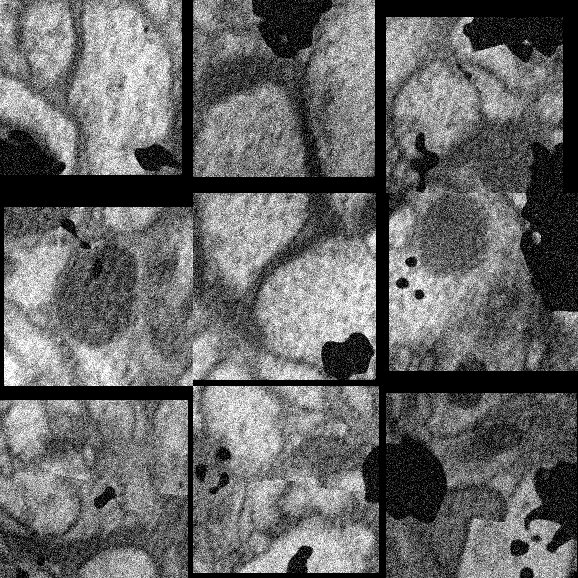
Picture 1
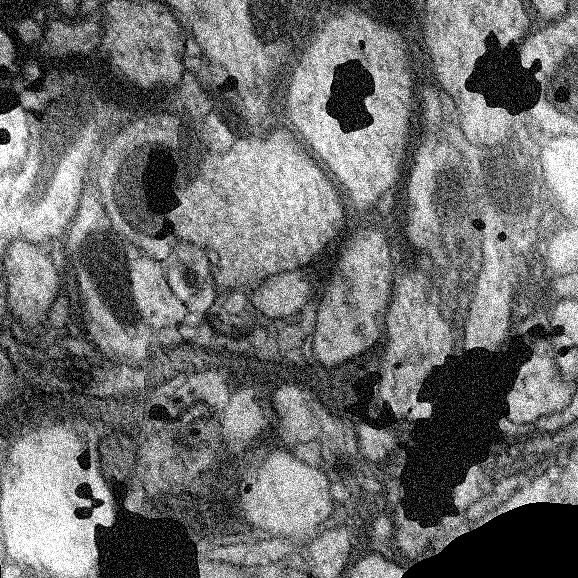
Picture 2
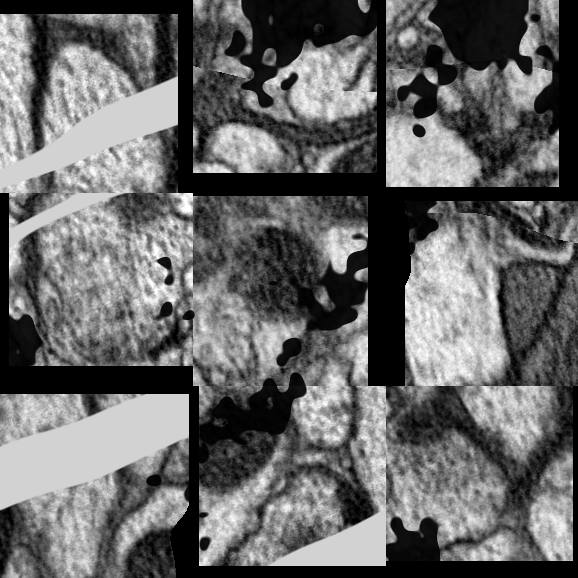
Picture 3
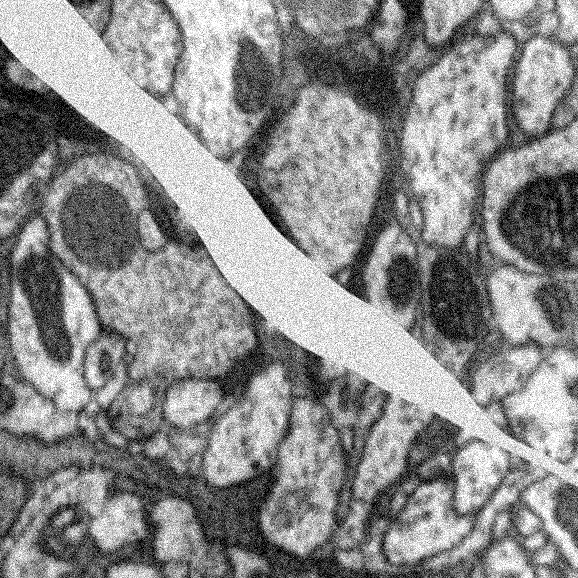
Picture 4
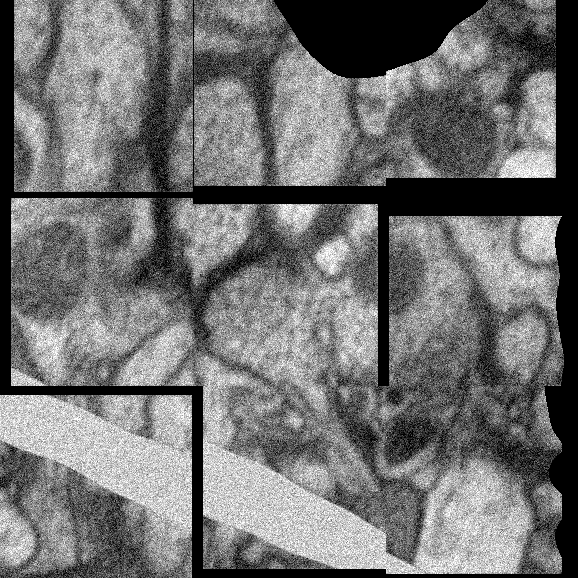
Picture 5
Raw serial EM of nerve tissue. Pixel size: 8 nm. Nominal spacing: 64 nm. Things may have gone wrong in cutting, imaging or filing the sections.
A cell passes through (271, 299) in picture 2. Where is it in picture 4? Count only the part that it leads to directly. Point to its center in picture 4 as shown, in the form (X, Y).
(193, 401)

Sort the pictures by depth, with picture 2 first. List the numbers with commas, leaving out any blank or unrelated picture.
2, 4, 1, 5, 3

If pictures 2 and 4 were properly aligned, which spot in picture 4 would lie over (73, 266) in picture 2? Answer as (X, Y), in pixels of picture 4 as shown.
(8, 280)

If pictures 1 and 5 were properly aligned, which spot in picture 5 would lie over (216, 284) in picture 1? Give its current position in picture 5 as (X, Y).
(182, 282)

